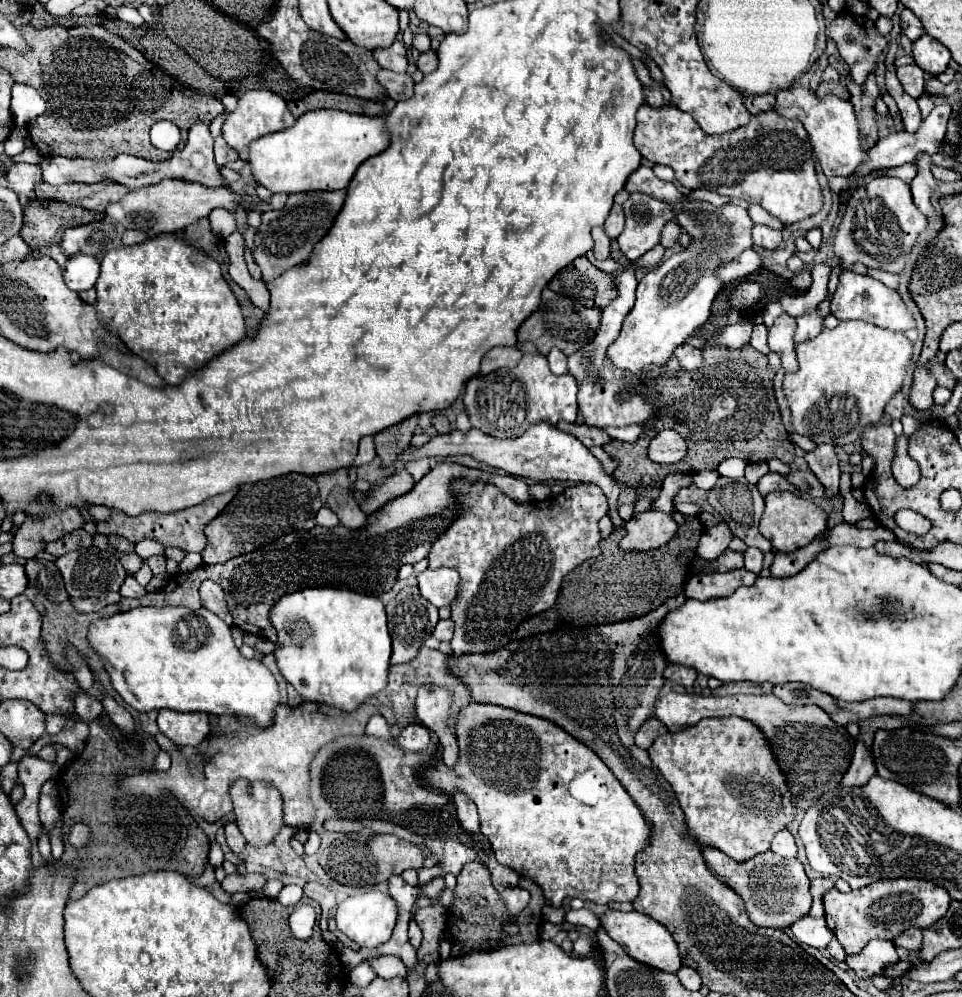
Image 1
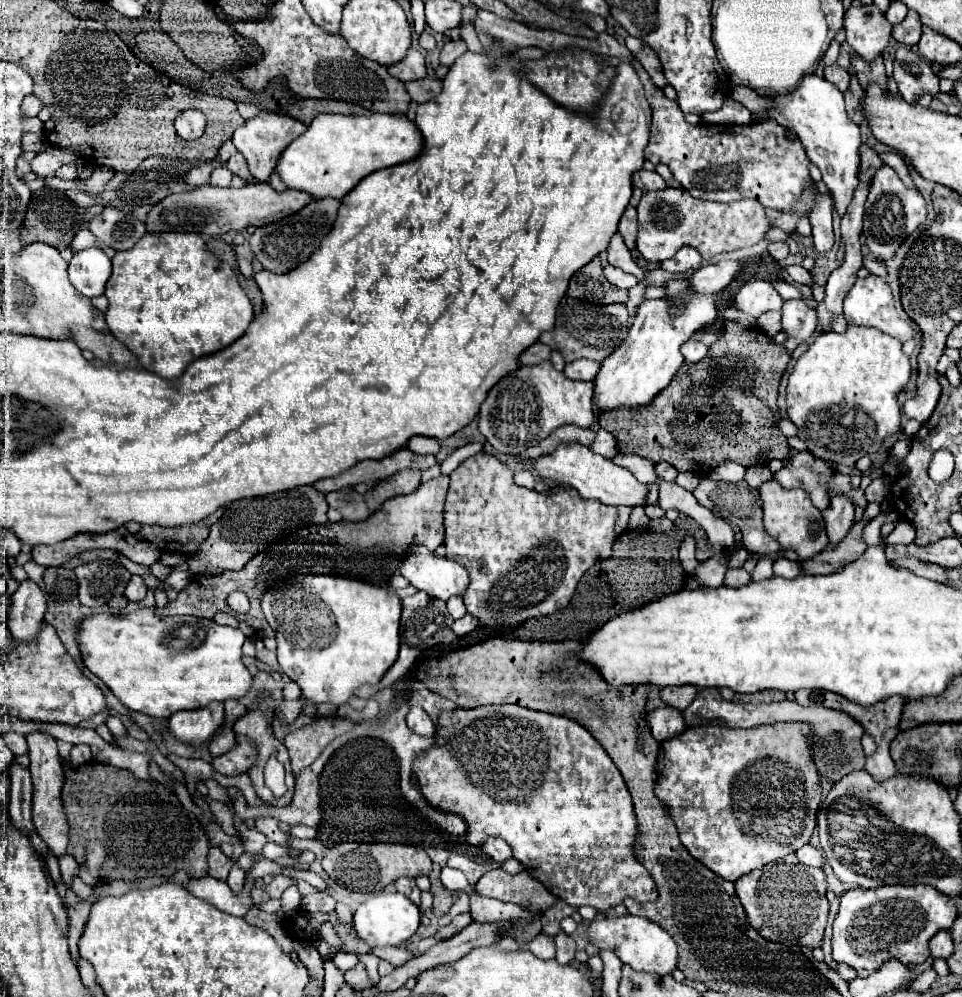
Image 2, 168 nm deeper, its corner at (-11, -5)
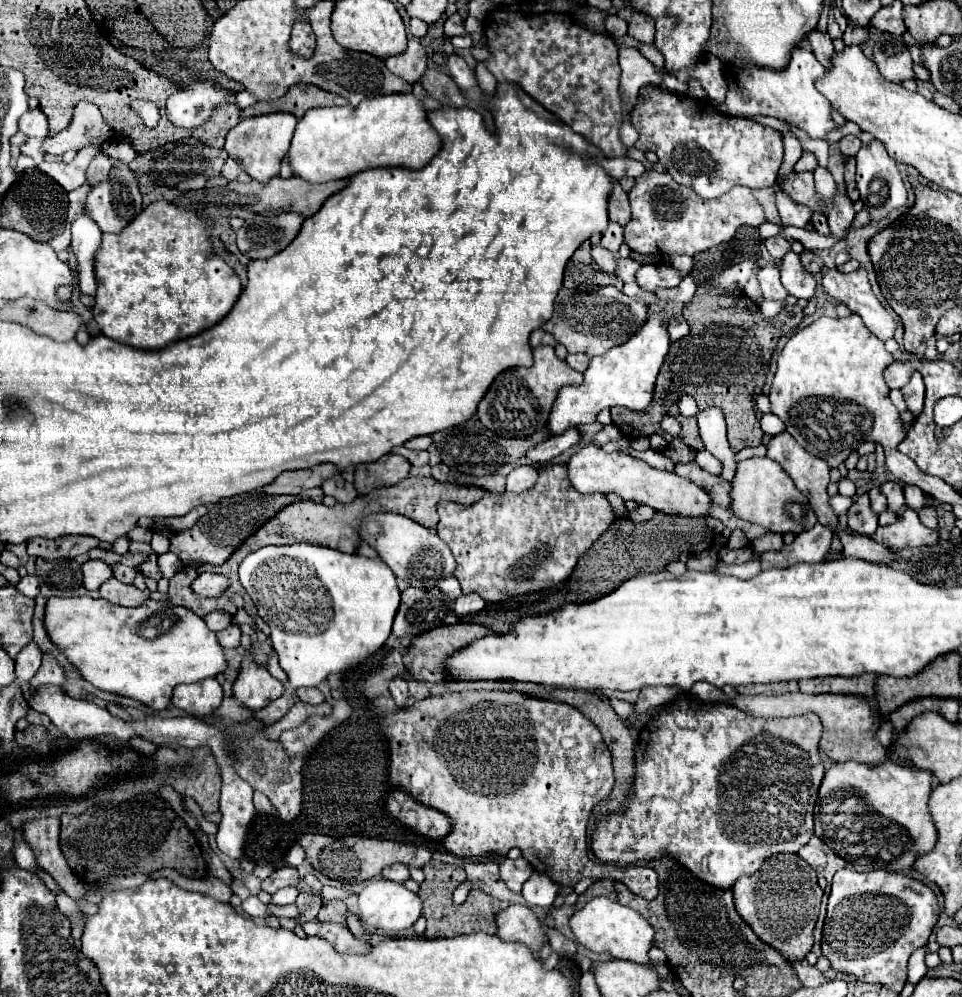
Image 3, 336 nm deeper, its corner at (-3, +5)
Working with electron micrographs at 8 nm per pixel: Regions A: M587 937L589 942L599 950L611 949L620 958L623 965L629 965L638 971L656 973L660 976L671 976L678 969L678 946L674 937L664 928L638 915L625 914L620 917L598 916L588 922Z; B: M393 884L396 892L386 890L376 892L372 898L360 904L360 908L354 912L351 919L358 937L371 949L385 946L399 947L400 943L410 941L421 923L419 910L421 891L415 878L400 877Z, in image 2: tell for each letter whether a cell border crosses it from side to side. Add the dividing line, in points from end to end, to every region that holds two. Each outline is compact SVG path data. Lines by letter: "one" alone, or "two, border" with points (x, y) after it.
A: one
B: two, border (396, 891), (403, 893), (418, 907)

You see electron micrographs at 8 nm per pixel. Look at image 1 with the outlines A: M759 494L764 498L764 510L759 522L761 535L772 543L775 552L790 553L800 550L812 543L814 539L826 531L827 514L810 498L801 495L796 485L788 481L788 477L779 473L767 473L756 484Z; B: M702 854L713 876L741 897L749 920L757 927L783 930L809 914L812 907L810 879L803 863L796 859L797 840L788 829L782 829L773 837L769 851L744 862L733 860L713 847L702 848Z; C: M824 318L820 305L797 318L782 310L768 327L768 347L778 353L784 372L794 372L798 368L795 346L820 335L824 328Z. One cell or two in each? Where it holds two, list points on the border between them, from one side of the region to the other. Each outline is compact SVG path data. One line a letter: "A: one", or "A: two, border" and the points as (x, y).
A: two, border (800, 495), (783, 490), (770, 492), (764, 498)
B: two, border (770, 850), (784, 858), (795, 858)
C: two, border (796, 318), (796, 330), (793, 335), (795, 344)

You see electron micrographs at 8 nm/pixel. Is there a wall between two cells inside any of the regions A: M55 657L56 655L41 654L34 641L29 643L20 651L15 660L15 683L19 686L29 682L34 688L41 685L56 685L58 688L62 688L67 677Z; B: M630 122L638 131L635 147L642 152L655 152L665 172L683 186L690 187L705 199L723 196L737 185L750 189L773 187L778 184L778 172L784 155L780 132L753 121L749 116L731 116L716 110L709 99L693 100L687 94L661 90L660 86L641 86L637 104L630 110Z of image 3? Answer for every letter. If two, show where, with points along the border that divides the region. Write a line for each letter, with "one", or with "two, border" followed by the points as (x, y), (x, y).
A: two, border (43, 655), (39, 668), (29, 681)
B: one

